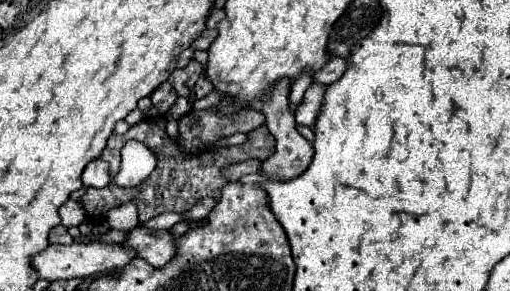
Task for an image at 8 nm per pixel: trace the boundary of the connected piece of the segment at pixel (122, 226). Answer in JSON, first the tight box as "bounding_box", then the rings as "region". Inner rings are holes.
{"bounding_box":[106,202,139,231],"region":[[[134,202],[117,206],[106,215],[106,221],[111,229],[129,231],[139,225],[137,207]]]}

